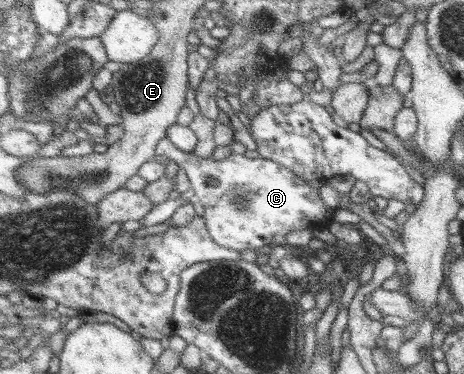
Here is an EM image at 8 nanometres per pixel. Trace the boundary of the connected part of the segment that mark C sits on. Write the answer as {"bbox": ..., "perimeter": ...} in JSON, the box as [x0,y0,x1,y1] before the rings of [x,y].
{"bbox":[156,136,334,252],"perimeter":[[[166,136],[156,145],[157,159],[167,160],[171,158],[184,170],[185,178],[190,182],[194,191],[194,200],[204,206],[204,219],[207,234],[212,241],[224,248],[242,252],[242,250],[254,250],[256,252],[267,251],[275,244],[274,236],[285,236],[300,230],[320,230],[327,232],[333,220],[334,210],[328,207],[320,198],[319,183],[310,184],[306,179],[295,175],[289,168],[280,166],[277,162],[260,157],[246,157],[232,153],[222,160],[214,160],[210,157],[201,158],[194,152],[182,152],[178,150]]]}

